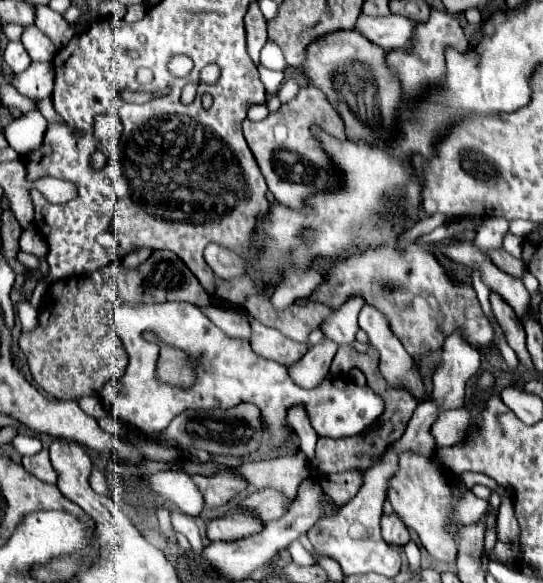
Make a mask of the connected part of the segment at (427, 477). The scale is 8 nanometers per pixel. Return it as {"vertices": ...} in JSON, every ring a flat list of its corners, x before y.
{"vertices":[[402,452,398,476,390,480,388,498,394,512,402,516,406,526,418,534,422,546,430,552,430,556,442,564,456,562,458,546,454,532,458,530,458,526,476,524,490,510,488,500,476,498,470,490,460,494,448,480,446,472,438,470,432,460,426,460,426,456,414,456,414,452]]}

